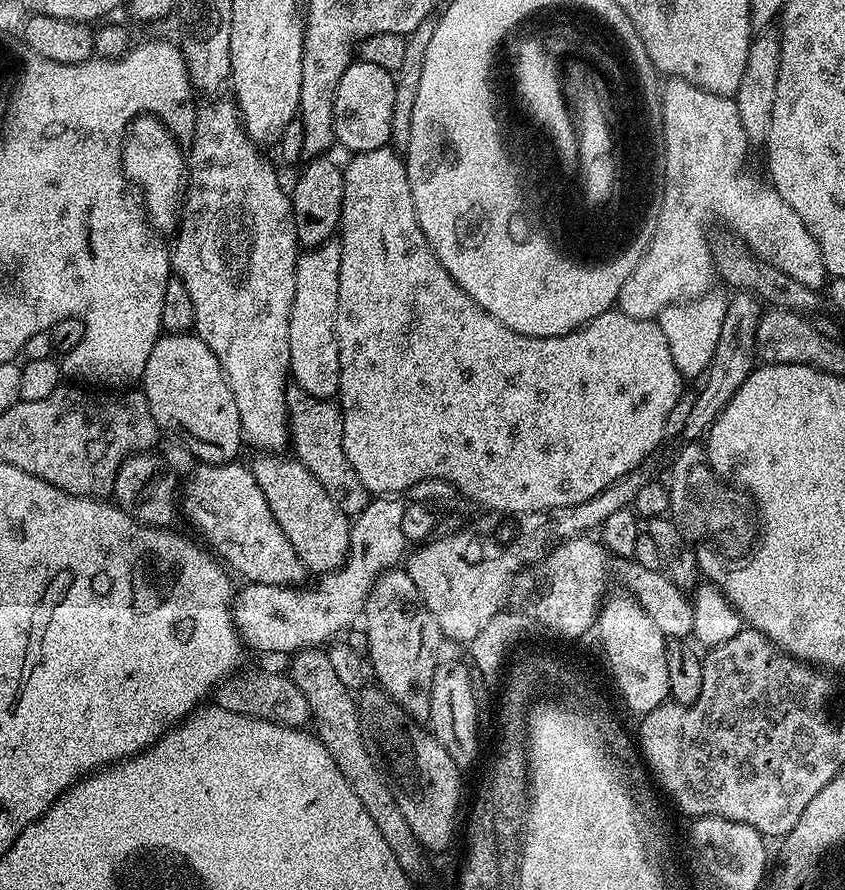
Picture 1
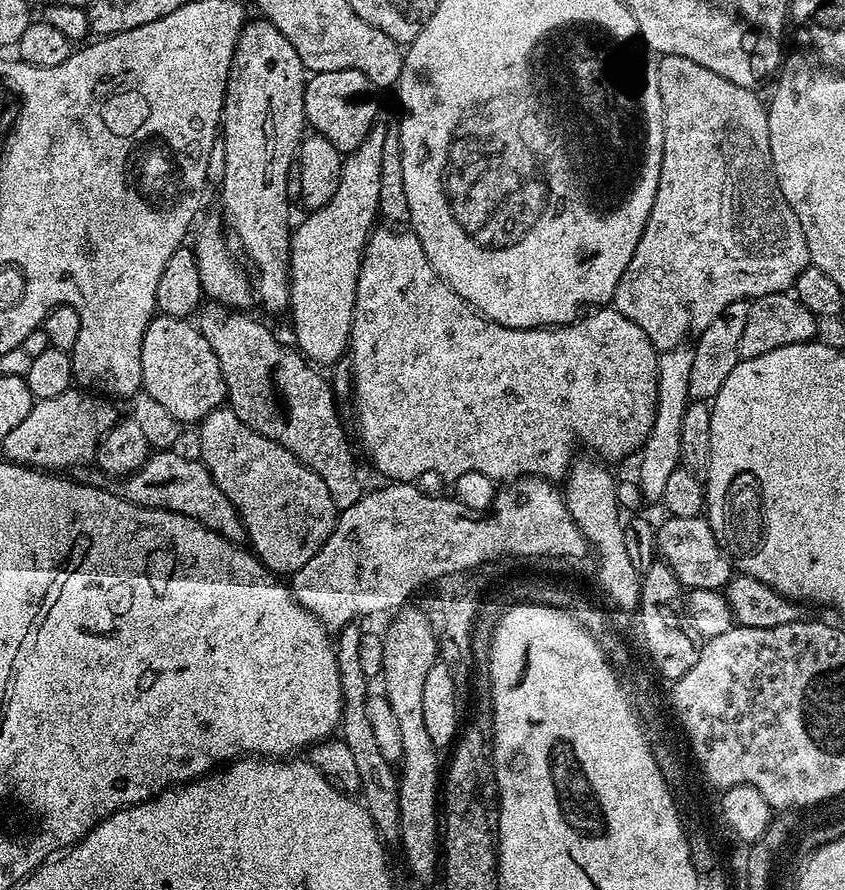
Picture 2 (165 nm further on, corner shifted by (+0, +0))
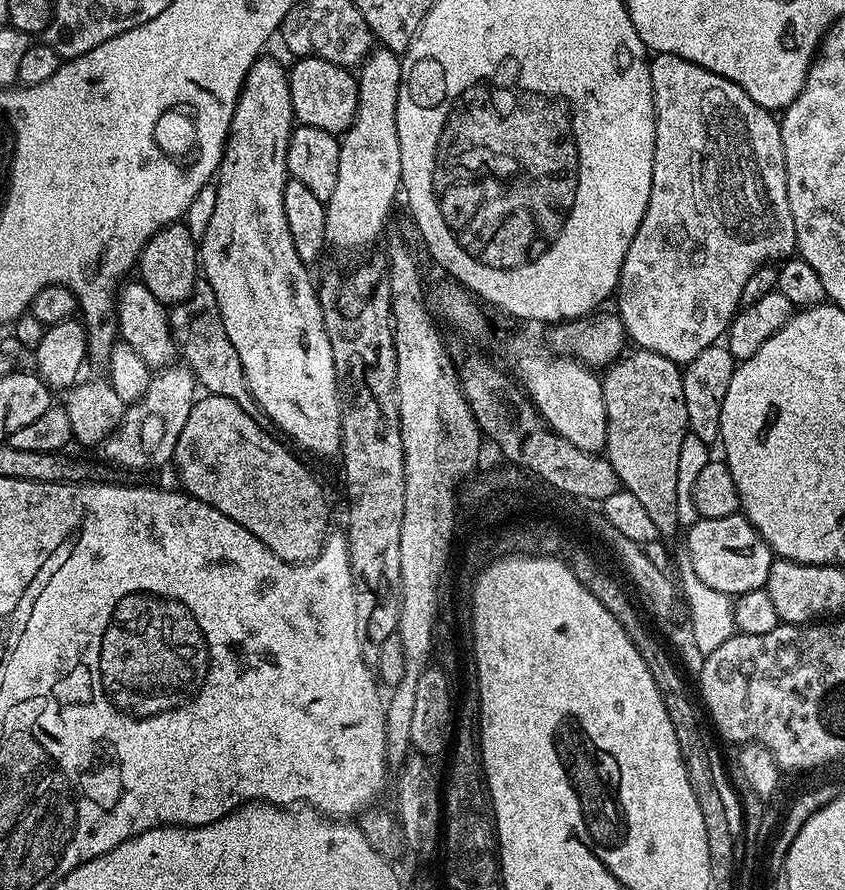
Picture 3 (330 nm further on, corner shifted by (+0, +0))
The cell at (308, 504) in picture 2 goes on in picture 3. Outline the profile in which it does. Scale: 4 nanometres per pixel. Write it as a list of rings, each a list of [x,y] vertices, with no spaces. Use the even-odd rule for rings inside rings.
[[[201,395],[193,404],[190,410],[190,418],[186,418],[186,426],[182,426],[182,434],[178,434],[178,446],[174,457],[174,465],[176,464],[176,472],[180,475],[183,491],[189,496],[196,496],[202,502],[206,502],[210,506],[214,506],[214,510],[218,510],[222,514],[226,514],[226,518],[230,518],[234,522],[238,522],[246,530],[250,530],[250,534],[254,534],[254,538],[258,538],[269,550],[278,558],[282,558],[291,564],[305,564],[308,560],[312,560],[324,548],[324,538],[330,531],[328,525],[328,502],[324,498],[324,492],[320,489],[320,484],[316,481],[316,476],[295,456],[295,451],[288,452],[289,445],[287,443],[279,444],[272,437],[273,433],[267,428],[263,428],[258,422],[254,422],[254,418],[250,414],[246,414],[242,410],[242,406],[238,406],[238,402],[234,402],[225,396]]]

